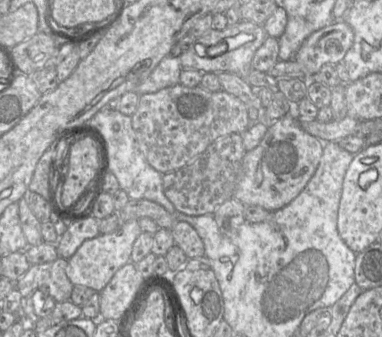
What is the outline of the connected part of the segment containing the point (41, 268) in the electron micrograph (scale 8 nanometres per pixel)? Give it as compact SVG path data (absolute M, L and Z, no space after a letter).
M58 257L53 262L32 265L16 282L23 298L34 291L47 291L56 302L70 300L74 285L67 275L68 260Z

